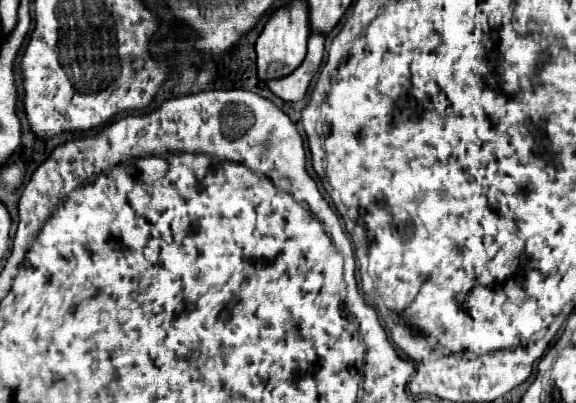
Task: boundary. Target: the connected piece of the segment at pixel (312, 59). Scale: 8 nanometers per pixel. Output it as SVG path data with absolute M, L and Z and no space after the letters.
M311 33L307 55L305 55L303 63L291 75L267 81L269 89L277 97L281 97L285 101L297 101L297 99L301 99L305 95L305 91L307 91L313 75L317 73L317 69L321 65L323 43L325 43L325 35L323 33Z

